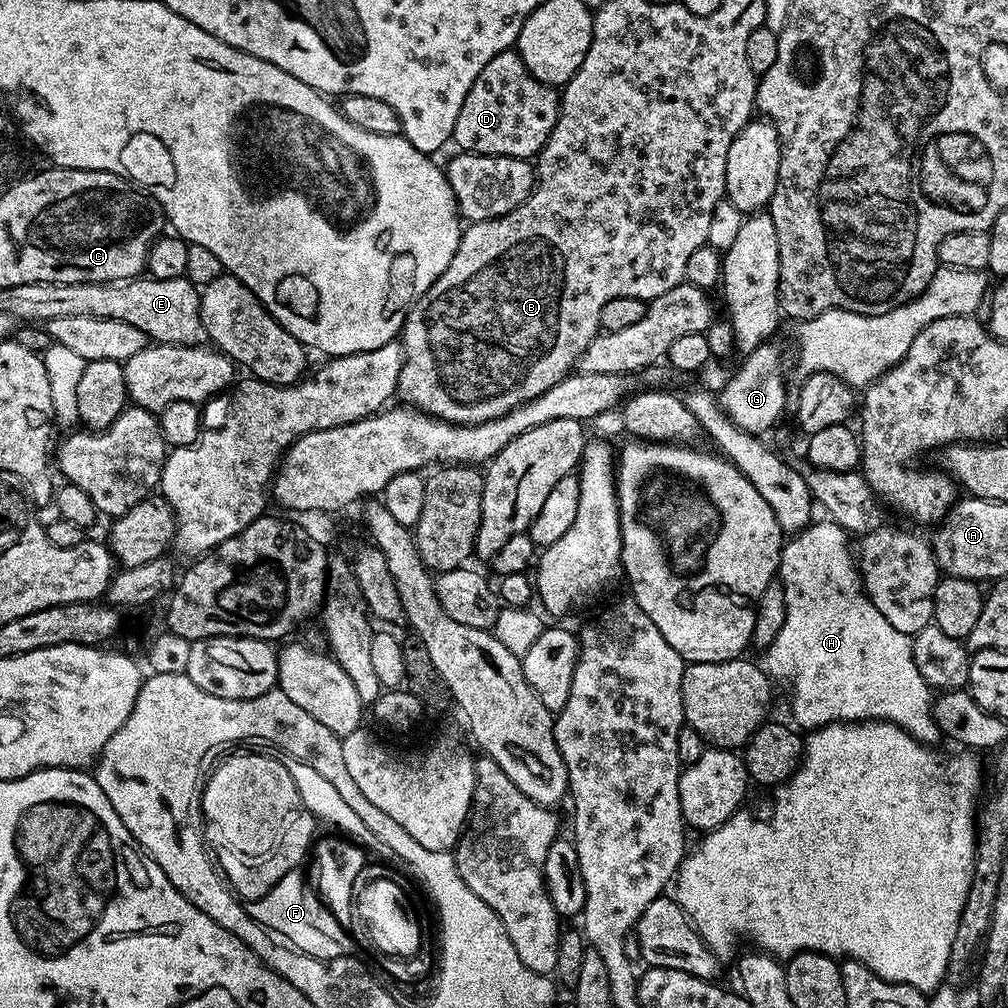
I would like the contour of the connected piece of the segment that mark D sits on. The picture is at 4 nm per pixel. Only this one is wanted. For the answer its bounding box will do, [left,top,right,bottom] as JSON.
[452,50,560,160]

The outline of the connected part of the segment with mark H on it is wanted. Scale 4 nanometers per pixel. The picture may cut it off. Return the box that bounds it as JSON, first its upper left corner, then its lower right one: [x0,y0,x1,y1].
[763,518,942,746]

